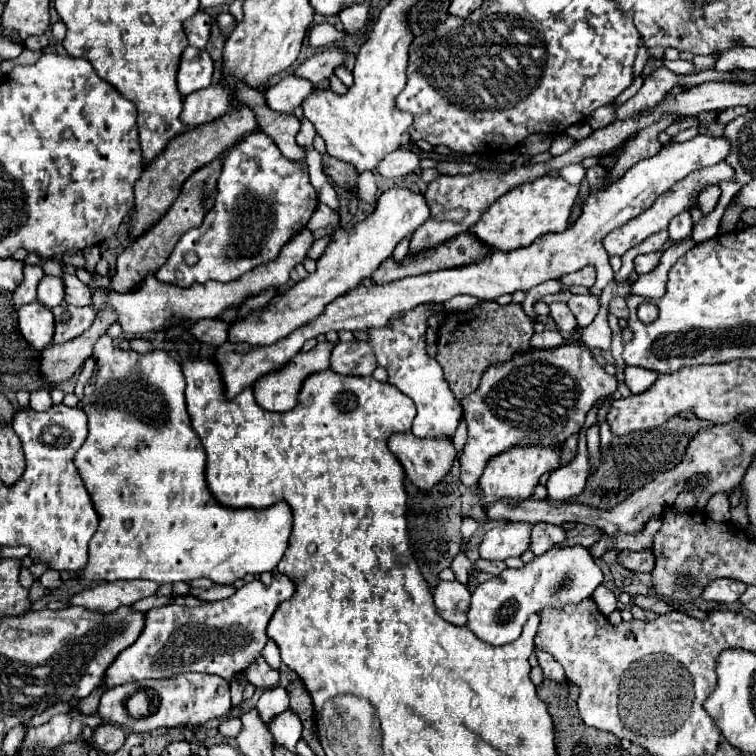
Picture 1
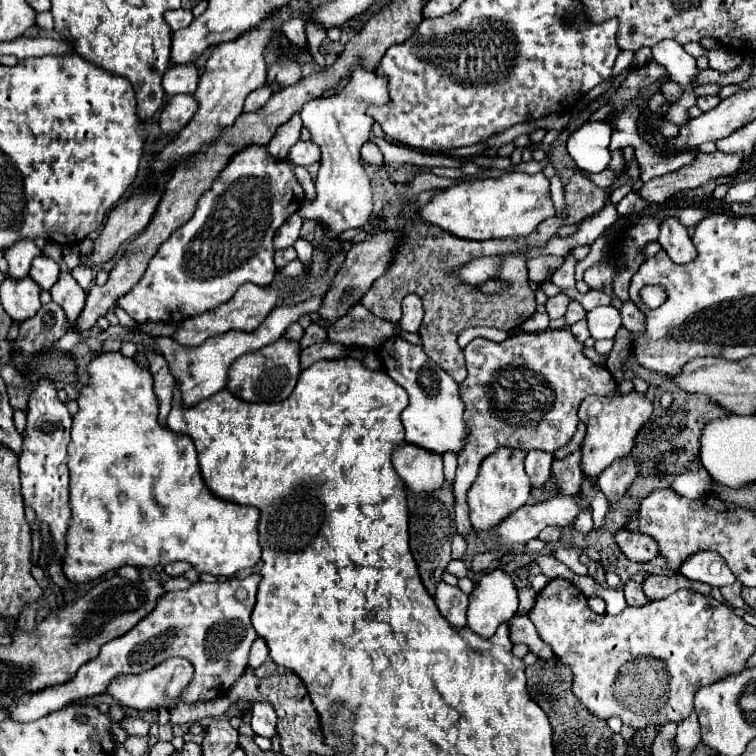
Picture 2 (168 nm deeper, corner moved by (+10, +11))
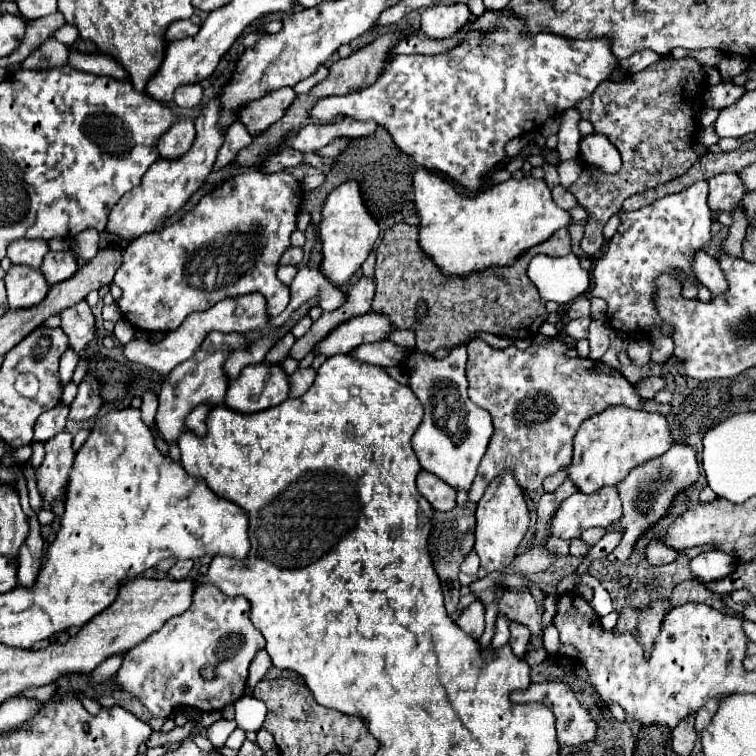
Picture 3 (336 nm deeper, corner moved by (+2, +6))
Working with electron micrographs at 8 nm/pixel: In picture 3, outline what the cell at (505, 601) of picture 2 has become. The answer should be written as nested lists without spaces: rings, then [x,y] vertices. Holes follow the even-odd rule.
[[[498,616],[496,618],[496,626],[494,626],[494,638],[492,638],[492,648],[498,650],[500,646],[504,646],[510,638],[510,630],[508,630],[510,620],[506,616]]]

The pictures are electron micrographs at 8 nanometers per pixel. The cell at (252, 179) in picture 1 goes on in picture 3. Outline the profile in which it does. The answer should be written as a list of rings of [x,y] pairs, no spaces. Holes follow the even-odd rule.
[[[248,168],[220,184],[212,196],[210,192],[202,196],[180,222],[132,240],[124,248],[122,266],[114,276],[114,284],[122,288],[122,300],[118,302],[122,316],[132,322],[134,328],[146,332],[172,332],[188,314],[208,310],[224,298],[250,292],[260,292],[268,302],[268,314],[278,316],[290,302],[290,290],[278,280],[276,270],[284,250],[290,246],[290,234],[296,230],[304,196],[300,190],[300,182],[288,172],[264,174],[260,168]]]

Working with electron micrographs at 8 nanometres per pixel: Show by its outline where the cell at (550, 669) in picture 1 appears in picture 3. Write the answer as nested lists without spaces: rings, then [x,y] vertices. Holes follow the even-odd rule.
[[[510,622],[510,632],[512,632],[512,636],[510,636],[510,646],[512,646],[512,650],[514,650],[514,654],[518,656],[518,658],[522,658],[524,654],[526,654],[526,646],[528,646],[528,642],[530,642],[530,628],[528,626],[524,626],[524,624],[518,624],[518,622]]]

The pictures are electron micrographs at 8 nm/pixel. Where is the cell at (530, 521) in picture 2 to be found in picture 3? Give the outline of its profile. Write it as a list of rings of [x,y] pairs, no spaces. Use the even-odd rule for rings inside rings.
[[[604,486],[590,496],[576,492],[566,498],[552,516],[552,522],[548,522],[548,530],[556,538],[572,540],[592,526],[606,528],[620,516],[622,504],[618,490],[614,486]]]

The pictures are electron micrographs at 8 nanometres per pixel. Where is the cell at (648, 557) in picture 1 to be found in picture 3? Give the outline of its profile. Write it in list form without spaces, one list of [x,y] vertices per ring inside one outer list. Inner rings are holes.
[[[654,540],[654,542],[650,542],[648,546],[646,546],[646,560],[650,562],[650,564],[670,564],[670,562],[674,562],[676,558],[678,558],[678,552],[676,550],[670,550],[668,546],[664,546],[662,542],[658,542],[658,540]]]

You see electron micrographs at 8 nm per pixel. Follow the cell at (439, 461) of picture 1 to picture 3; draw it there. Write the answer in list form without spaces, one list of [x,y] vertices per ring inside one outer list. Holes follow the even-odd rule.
[[[422,470],[416,478],[418,492],[432,504],[432,508],[448,512],[456,506],[456,490],[452,490],[444,480],[436,478],[434,474],[428,474]]]

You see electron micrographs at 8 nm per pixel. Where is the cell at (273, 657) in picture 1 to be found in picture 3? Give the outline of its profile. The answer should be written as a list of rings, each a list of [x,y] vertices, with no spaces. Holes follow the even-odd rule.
[[[260,650],[260,652],[254,656],[252,664],[250,664],[250,678],[248,678],[250,694],[252,694],[252,690],[256,688],[256,684],[264,678],[264,674],[266,674],[266,670],[268,670],[270,666],[272,666],[272,662],[270,662],[270,658],[268,658],[268,652],[266,652],[266,650]]]

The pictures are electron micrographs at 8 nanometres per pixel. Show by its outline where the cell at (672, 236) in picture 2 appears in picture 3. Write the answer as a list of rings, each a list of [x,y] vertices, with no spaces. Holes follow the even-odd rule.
[[[698,250],[692,256],[692,272],[712,294],[722,294],[728,288],[718,262],[704,250]]]

